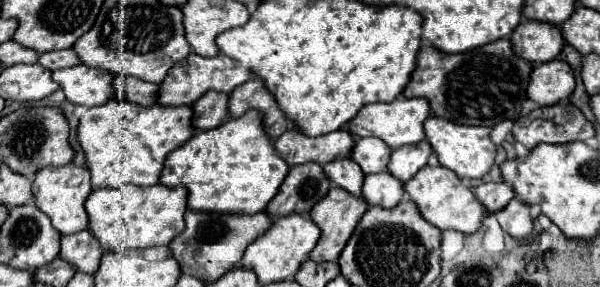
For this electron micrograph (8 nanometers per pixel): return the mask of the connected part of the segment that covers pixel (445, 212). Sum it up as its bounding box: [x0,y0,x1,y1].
[406,167,486,233]

